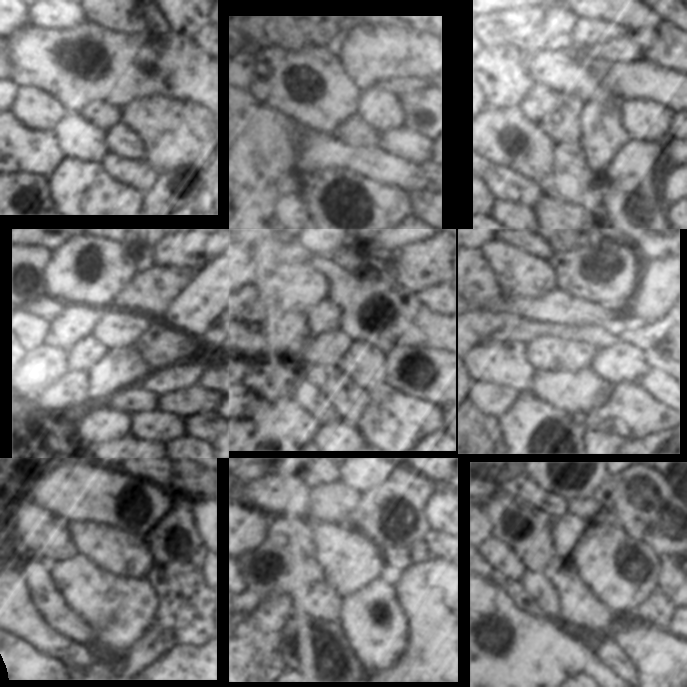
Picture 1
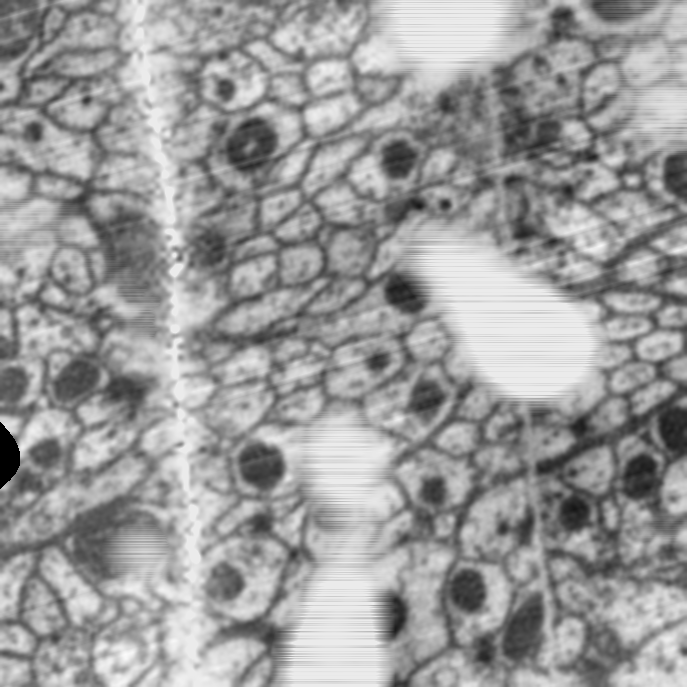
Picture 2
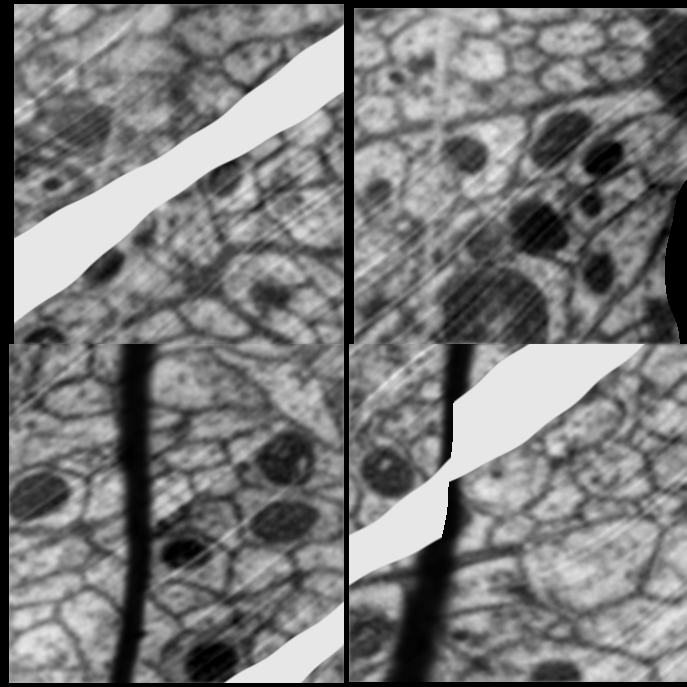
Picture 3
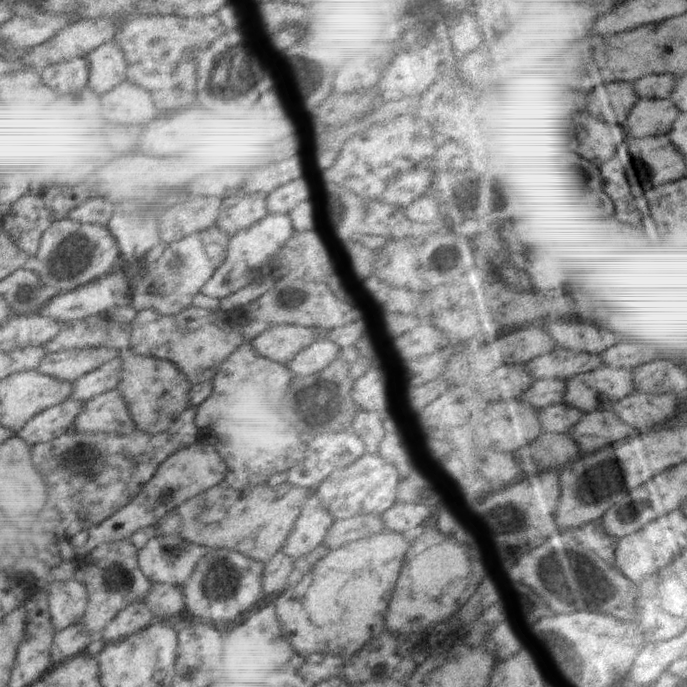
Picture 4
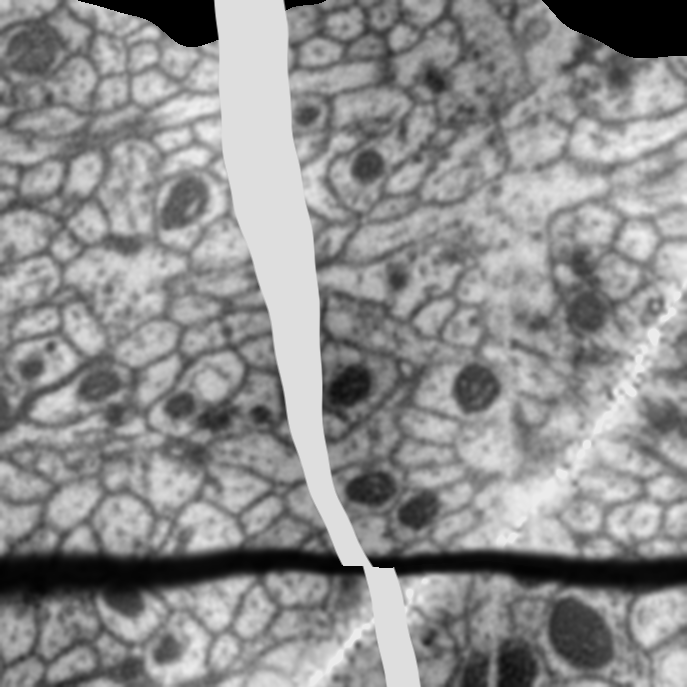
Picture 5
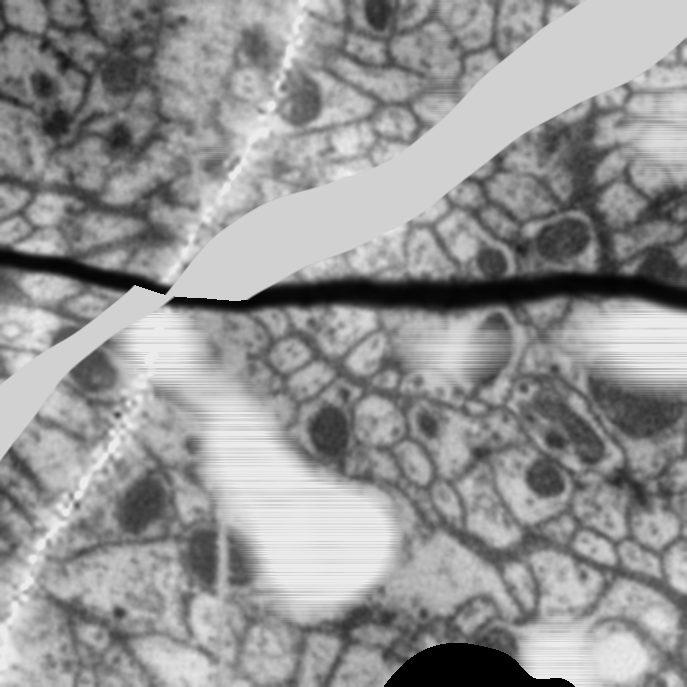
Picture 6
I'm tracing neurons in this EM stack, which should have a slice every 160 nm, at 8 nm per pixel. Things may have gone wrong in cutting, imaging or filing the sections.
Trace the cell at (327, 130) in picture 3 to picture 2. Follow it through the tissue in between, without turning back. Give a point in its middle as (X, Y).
(650, 60)

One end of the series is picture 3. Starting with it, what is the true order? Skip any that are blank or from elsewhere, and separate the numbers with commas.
3, 4, 5, 6, 1, 2

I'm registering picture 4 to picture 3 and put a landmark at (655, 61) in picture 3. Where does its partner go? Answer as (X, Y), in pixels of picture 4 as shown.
(682, 403)

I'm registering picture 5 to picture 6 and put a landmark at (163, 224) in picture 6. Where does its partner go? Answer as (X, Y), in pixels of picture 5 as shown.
(550, 448)

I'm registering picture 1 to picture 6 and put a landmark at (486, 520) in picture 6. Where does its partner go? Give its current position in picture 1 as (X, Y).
(587, 606)

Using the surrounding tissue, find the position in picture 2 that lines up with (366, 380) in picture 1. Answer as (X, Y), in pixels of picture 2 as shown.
(429, 357)

